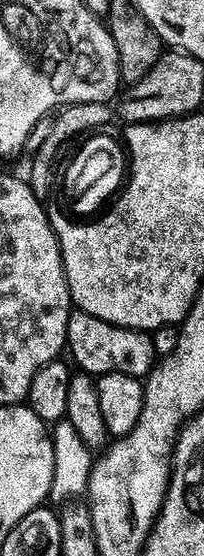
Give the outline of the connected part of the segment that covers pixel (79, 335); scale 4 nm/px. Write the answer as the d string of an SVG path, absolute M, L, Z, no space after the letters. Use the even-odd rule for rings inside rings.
M73 310L68 318L67 354L72 354L71 362L77 363L83 374L93 377L104 375L132 375L144 377L157 366L153 336L146 331L134 331L125 327L110 325L85 311Z

